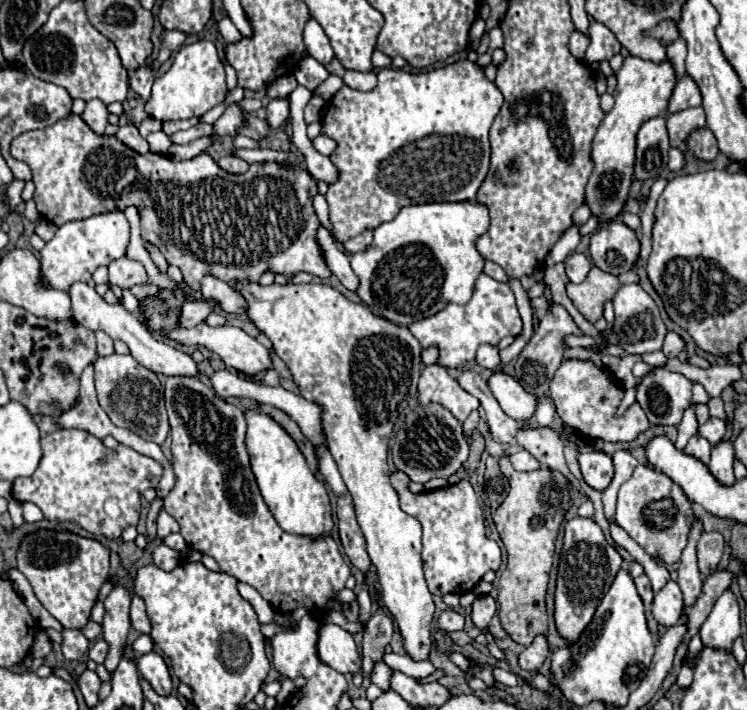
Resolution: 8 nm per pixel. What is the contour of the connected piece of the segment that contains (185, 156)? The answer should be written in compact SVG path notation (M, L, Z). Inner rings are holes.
M198 138L188 144L172 144L168 150L168 156L172 160L190 160L190 158L198 156L208 144L210 144L210 138Z

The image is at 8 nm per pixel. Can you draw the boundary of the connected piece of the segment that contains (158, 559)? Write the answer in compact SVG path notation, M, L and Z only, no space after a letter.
M158 544L152 550L152 558L154 558L154 564L166 572L172 572L180 564L180 554L176 550L168 548L166 544Z

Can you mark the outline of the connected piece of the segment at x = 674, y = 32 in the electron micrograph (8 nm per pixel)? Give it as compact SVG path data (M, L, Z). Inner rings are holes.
M664 22L664 24L660 24L660 28L652 30L652 36L660 36L660 40L664 40L664 44L670 44L672 40L678 38L678 28L672 22Z

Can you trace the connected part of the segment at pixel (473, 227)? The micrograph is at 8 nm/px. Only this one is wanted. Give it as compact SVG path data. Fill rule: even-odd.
M476 202L402 208L392 222L374 228L374 240L366 250L350 258L352 270L360 278L356 294L382 318L400 326L428 318L450 302L466 304L484 268L474 240L488 230L488 224L488 210Z

